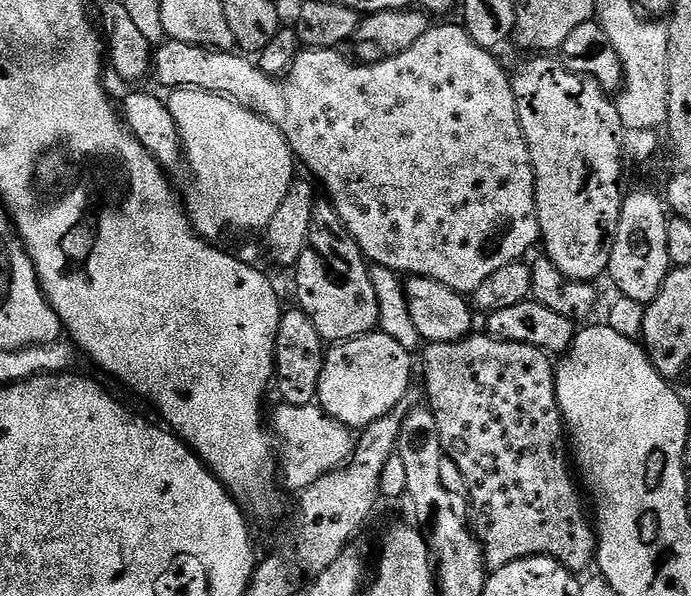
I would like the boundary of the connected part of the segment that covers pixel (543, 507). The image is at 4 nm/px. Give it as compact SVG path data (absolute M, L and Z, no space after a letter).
M469 334L464 339L454 342L428 344L423 349L423 352L426 349L424 352L424 384L428 390L428 396L426 392L427 407L431 408L434 418L438 422L438 430L442 434L442 450L445 456L452 459L454 466L458 466L458 470L462 470L462 478L466 478L466 496L472 499L472 508L476 511L474 531L477 540L484 548L484 560L488 563L489 569L495 570L502 566L510 566L510 562L518 562L522 558L553 556L571 572L583 573L583 568L593 567L596 558L596 529L589 513L588 516L584 513L586 500L578 487L578 480L574 475L573 465L570 463L570 452L566 447L564 418L560 415L556 397L556 368L553 357L541 348L535 348L522 342L510 342L487 334L476 335Z

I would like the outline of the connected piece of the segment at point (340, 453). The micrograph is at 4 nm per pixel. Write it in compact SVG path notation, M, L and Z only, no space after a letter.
M281 403L280 409L270 416L270 428L278 441L278 468L282 480L295 490L303 490L310 482L318 482L322 474L343 468L356 449L357 437L347 424L339 424L326 414L319 403L294 406Z

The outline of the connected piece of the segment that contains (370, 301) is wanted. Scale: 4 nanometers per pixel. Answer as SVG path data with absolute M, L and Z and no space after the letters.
M331 202L317 203L314 210L314 218L310 222L310 238L306 242L306 250L302 250L302 258L298 258L298 262L294 265L294 273L296 272L296 300L295 303L307 314L310 322L314 322L314 330L318 330L318 334L325 342L343 342L353 340L359 336L364 336L368 332L375 332L379 322L379 306L378 294L374 292L374 285L370 280L368 273L369 261L365 260L362 250L358 246L358 242L354 242L354 238L350 234L350 230L346 230L346 226L342 222L342 218L338 214L338 210Z

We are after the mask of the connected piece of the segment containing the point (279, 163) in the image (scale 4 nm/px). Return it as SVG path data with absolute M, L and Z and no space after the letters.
M178 88L169 91L166 103L184 143L184 158L187 171L192 171L192 185L186 195L188 219L196 233L209 242L219 241L219 236L229 228L232 232L256 232L267 229L286 190L290 190L294 179L291 146L270 121L263 120L256 112L237 104L226 96L215 96L209 92L197 92L194 88Z

